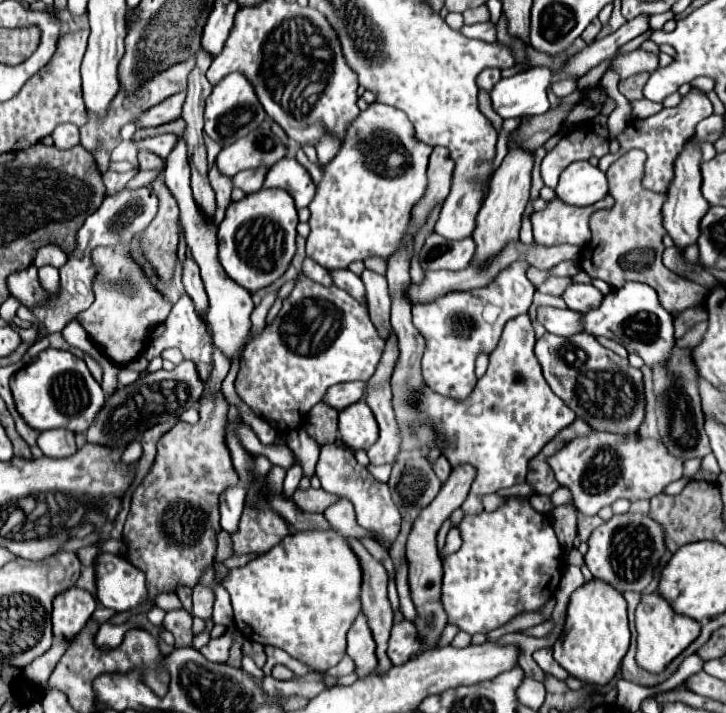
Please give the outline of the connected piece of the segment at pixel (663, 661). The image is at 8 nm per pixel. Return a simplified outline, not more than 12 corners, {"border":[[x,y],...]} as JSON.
{"border":[[658,592],[636,608],[636,662],[662,672],[700,634]]}

